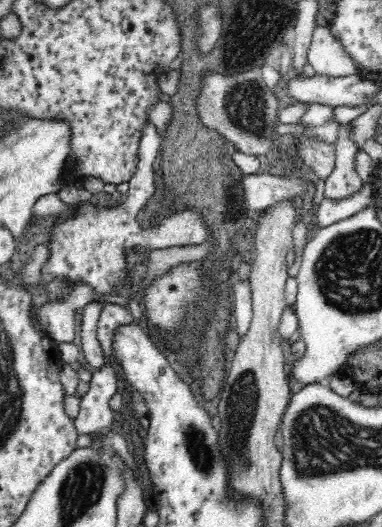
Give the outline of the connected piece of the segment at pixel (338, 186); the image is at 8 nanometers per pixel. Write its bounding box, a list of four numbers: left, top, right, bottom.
[324,125,364,199]

